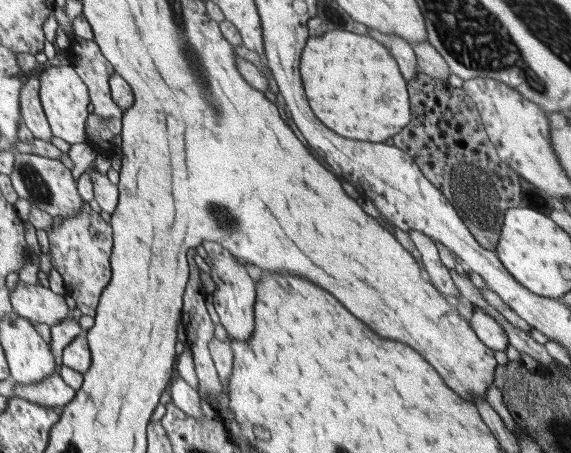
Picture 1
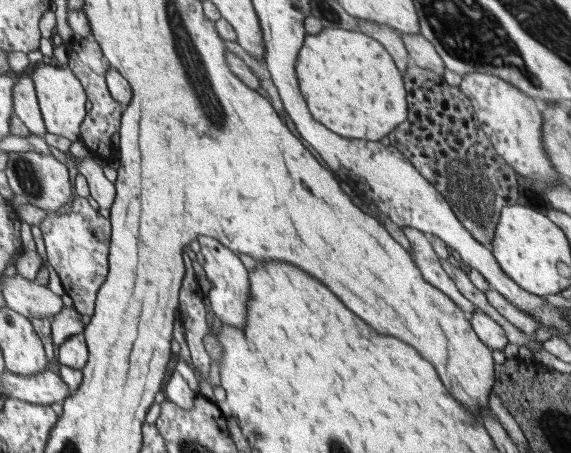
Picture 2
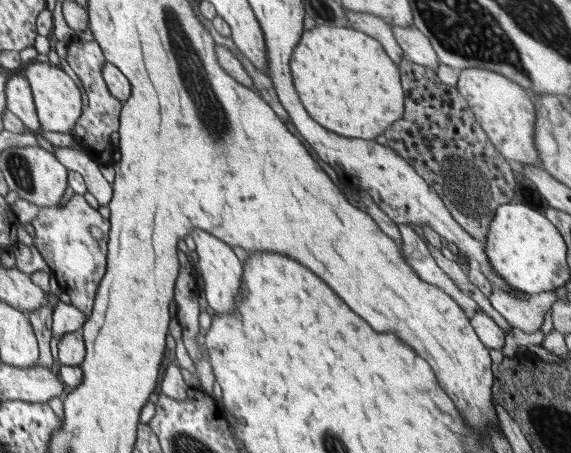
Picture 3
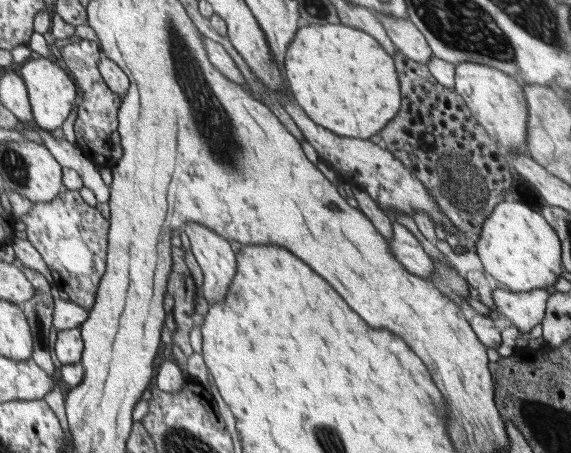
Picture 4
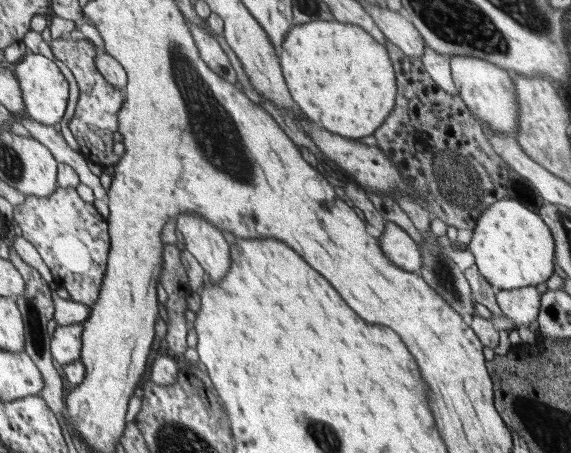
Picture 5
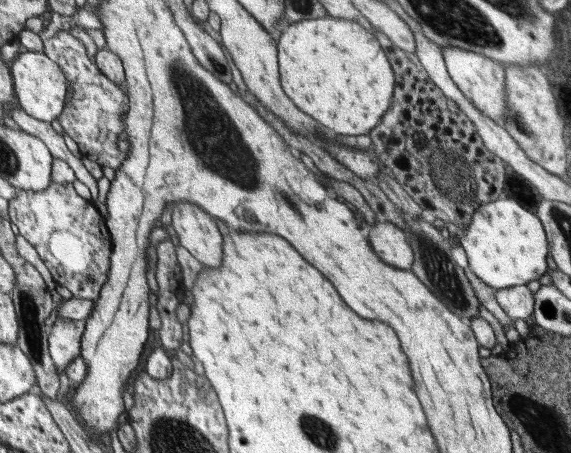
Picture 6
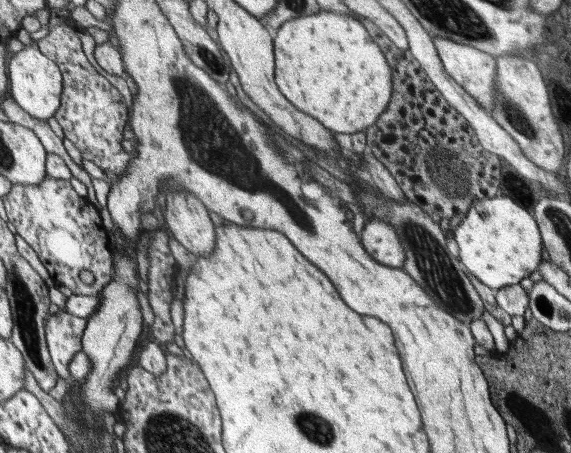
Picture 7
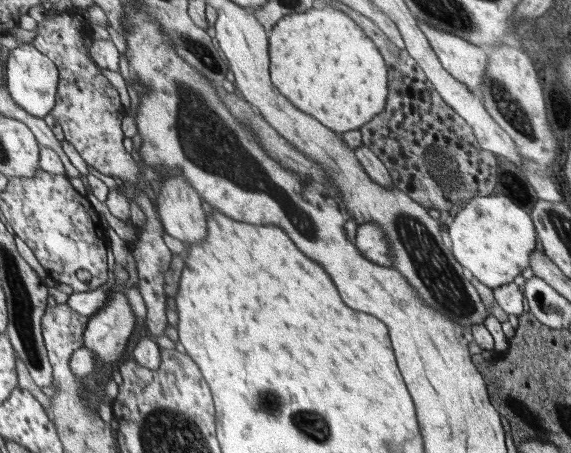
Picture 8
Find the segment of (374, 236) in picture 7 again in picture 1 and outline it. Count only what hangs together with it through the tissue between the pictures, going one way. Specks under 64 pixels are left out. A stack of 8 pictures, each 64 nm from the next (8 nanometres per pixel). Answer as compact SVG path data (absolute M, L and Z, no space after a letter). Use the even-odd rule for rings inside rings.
M411 230L408 234L420 251L422 264L425 266L424 275L427 275L426 278L437 290L447 295L459 297L460 292L450 276L449 269L440 261L438 248L434 241L429 236L416 230Z

